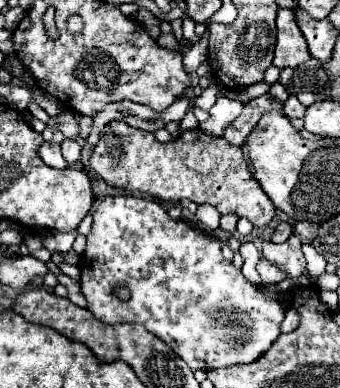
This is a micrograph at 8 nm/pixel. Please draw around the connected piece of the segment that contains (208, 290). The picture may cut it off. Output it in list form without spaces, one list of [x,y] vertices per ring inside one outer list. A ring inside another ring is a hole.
[[[135,193],[107,195],[97,203],[79,269],[79,283],[87,299],[87,307],[99,321],[107,325],[143,325],[165,341],[193,371],[255,361],[277,339],[279,325],[285,317],[285,309],[277,301],[265,299],[263,293],[231,265],[231,261],[223,259],[221,243],[217,239],[199,233],[183,221],[173,221],[157,201]],[[117,287],[129,289],[131,297],[115,297],[113,293]]]

